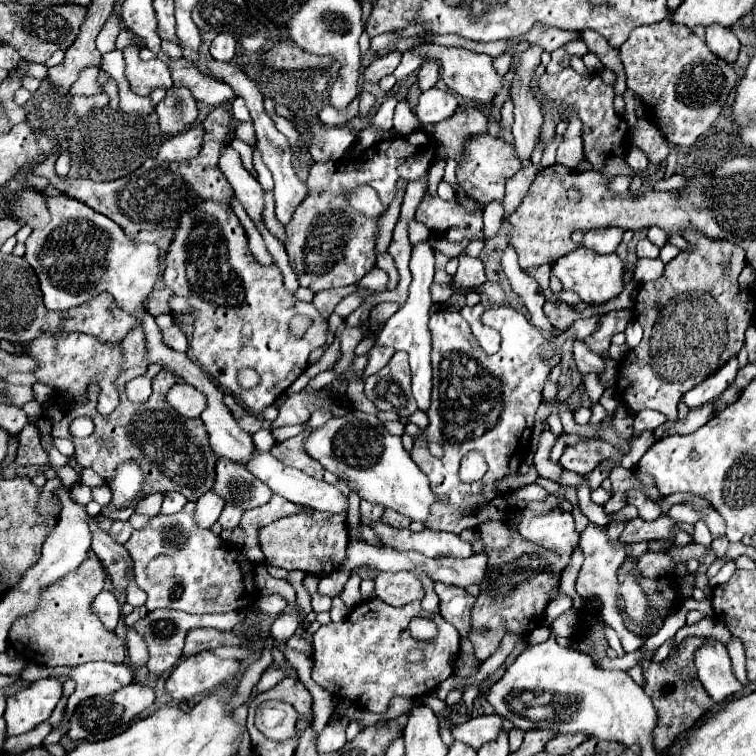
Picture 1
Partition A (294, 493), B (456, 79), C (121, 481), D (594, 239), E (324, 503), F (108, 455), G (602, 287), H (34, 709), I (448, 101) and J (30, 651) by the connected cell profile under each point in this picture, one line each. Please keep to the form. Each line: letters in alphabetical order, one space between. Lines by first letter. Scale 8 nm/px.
A E
B
C
D
F
G
H
I
J

